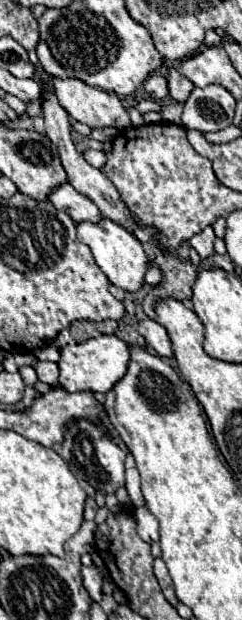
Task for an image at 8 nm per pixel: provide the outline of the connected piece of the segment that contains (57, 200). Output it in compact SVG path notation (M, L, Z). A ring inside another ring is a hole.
M69 183L59 185L59 187L49 195L49 201L51 201L57 209L69 213L75 223L83 223L83 221L101 223L101 221L103 221L103 215L101 215L101 211L95 207L95 203L93 203L91 199L87 199L85 195L77 193Z

